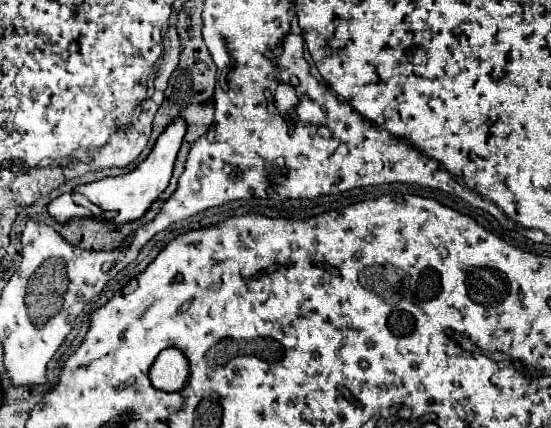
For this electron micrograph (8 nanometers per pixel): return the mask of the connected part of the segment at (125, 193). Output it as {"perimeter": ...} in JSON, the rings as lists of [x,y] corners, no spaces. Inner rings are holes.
{"perimeter":[[[175,117],[159,135],[155,147],[151,149],[151,153],[147,155],[147,159],[143,163],[139,163],[131,173],[119,175],[119,177],[105,177],[101,181],[93,181],[87,185],[81,185],[79,191],[85,193],[93,203],[97,203],[103,211],[111,211],[117,215],[117,221],[125,223],[125,221],[133,221],[139,219],[149,207],[151,203],[167,189],[171,173],[173,173],[173,163],[177,157],[177,151],[181,147],[181,141],[185,137],[187,131],[187,121],[181,117]]]}

